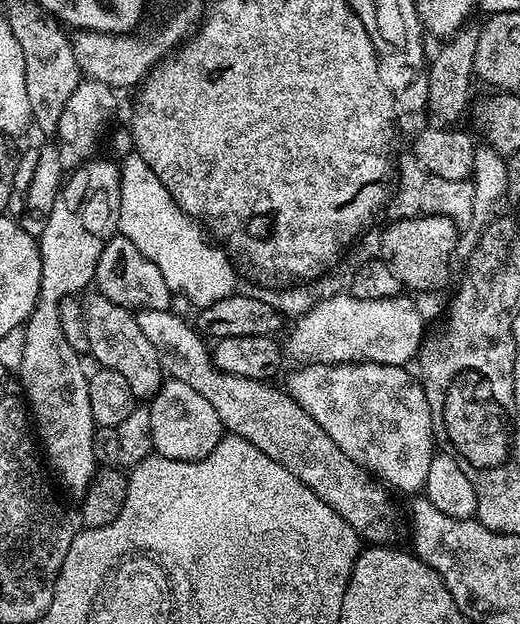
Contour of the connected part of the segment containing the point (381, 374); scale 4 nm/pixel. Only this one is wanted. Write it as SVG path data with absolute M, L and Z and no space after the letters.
M370 362L306 363L297 367L289 376L289 395L296 404L303 406L303 410L307 410L307 414L311 414L311 418L315 418L315 422L319 422L319 426L323 426L323 430L327 430L327 434L331 434L331 442L335 442L347 458L372 472L390 489L417 493L424 489L435 455L433 412L429 409L432 408L431 401L425 397L424 387L413 381L408 367Z

